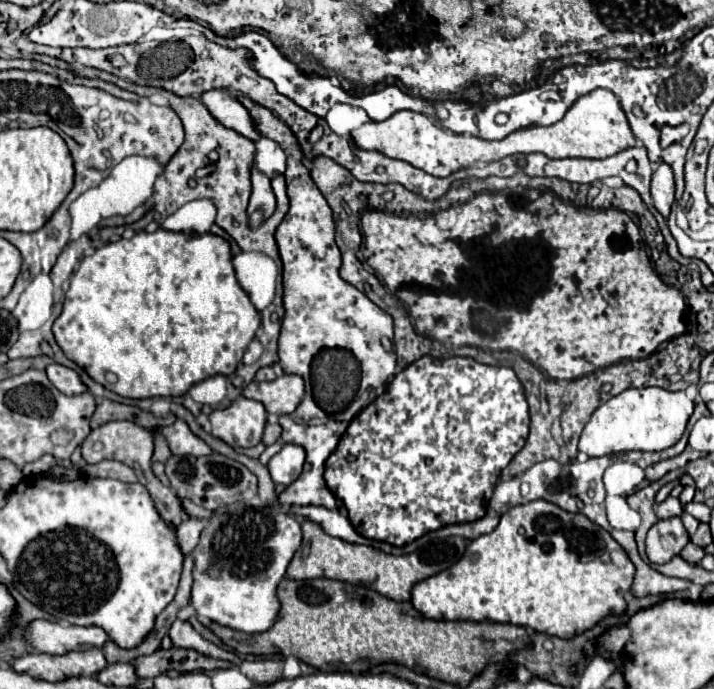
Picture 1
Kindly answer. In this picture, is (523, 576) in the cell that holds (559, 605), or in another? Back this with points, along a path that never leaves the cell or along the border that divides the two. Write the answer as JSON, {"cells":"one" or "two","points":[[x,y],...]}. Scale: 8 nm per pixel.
{"cells":"one","points":[[553,602],[524,592]]}

